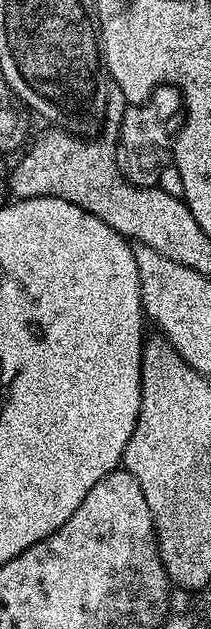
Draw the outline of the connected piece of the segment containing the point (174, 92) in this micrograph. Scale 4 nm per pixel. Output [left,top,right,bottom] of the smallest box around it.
[119,86,183,188]

